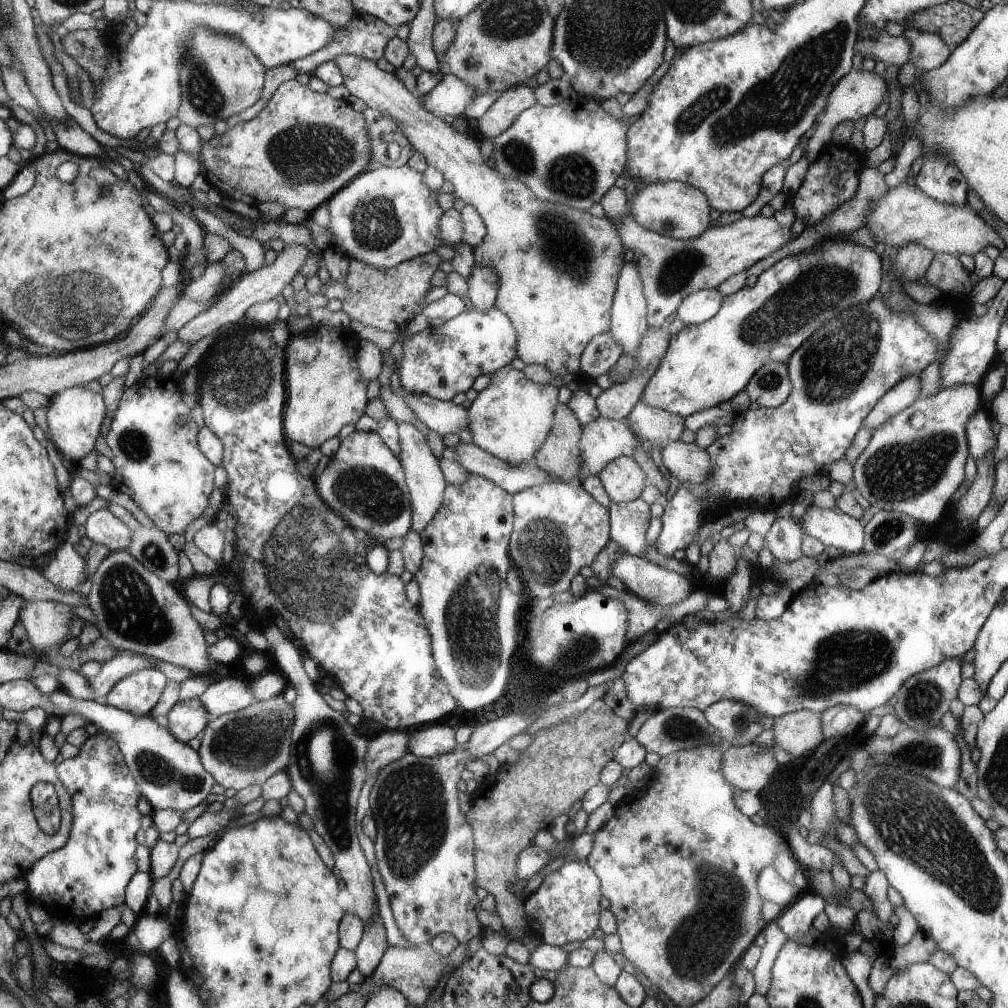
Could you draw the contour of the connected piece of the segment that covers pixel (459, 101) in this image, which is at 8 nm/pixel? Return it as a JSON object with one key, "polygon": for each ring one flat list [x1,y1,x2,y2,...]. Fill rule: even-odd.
{"polygon":[[443,75,440,84,437,84,429,93,419,95,421,105,435,117,454,116,467,118,466,108,472,102,478,102,480,95,474,87,469,87,463,80,454,75]]}

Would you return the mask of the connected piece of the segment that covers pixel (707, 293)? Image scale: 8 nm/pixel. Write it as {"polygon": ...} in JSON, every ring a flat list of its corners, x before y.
{"polygon":[[702,289,690,293,676,310,686,326,695,326,712,318,722,306,723,294,718,289]]}

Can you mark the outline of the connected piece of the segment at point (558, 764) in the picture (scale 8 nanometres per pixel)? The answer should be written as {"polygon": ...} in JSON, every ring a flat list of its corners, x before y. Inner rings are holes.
{"polygon":[[598,699,591,704,582,715,571,723,562,723,539,730,533,736,532,744,521,751,522,756,517,763,504,763,489,775,485,783,472,794,471,808,468,818,475,828,475,846,477,862,477,886,485,888,490,895,495,896,498,916,501,918,503,930,506,930,514,940,523,939,531,932,522,902,512,894,512,884,517,882,517,861,519,854,527,849,539,830,549,829,556,816,570,816,573,806,582,801,584,796,595,785,600,783,601,774,606,766,615,758,616,750,628,739,628,722,616,716,604,700]]}

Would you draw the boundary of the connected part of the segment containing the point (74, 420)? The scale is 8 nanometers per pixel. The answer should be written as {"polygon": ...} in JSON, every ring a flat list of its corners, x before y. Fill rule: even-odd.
{"polygon":[[70,387,50,397,47,409,49,437,54,442,63,460,78,465,81,458,94,452,96,438,101,436,100,429,106,410,103,395,85,390,84,387]]}

